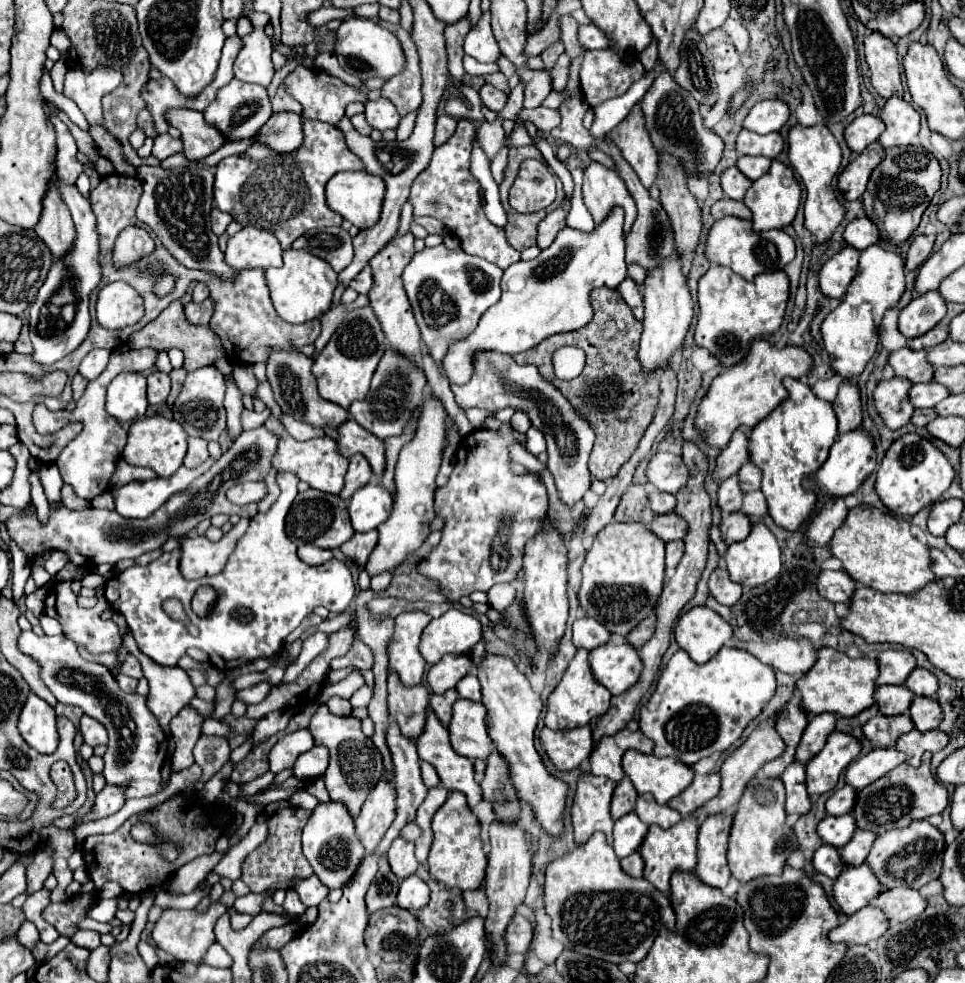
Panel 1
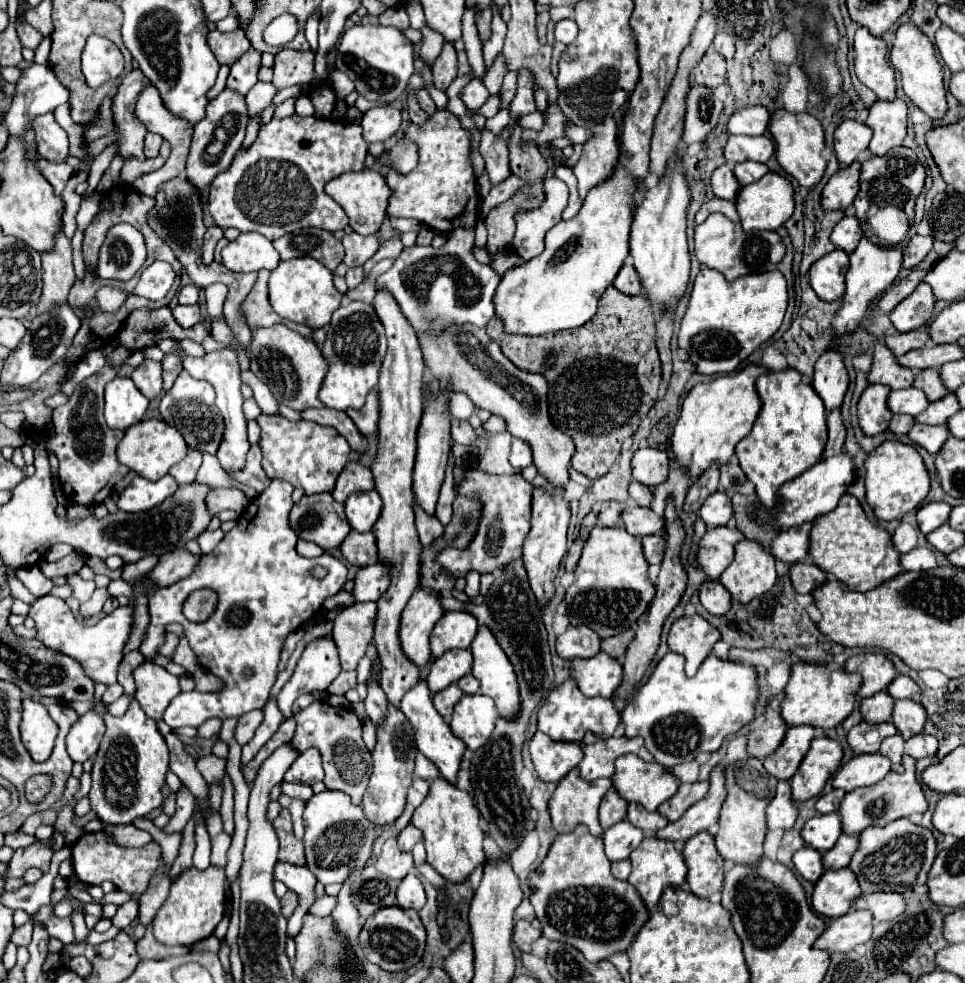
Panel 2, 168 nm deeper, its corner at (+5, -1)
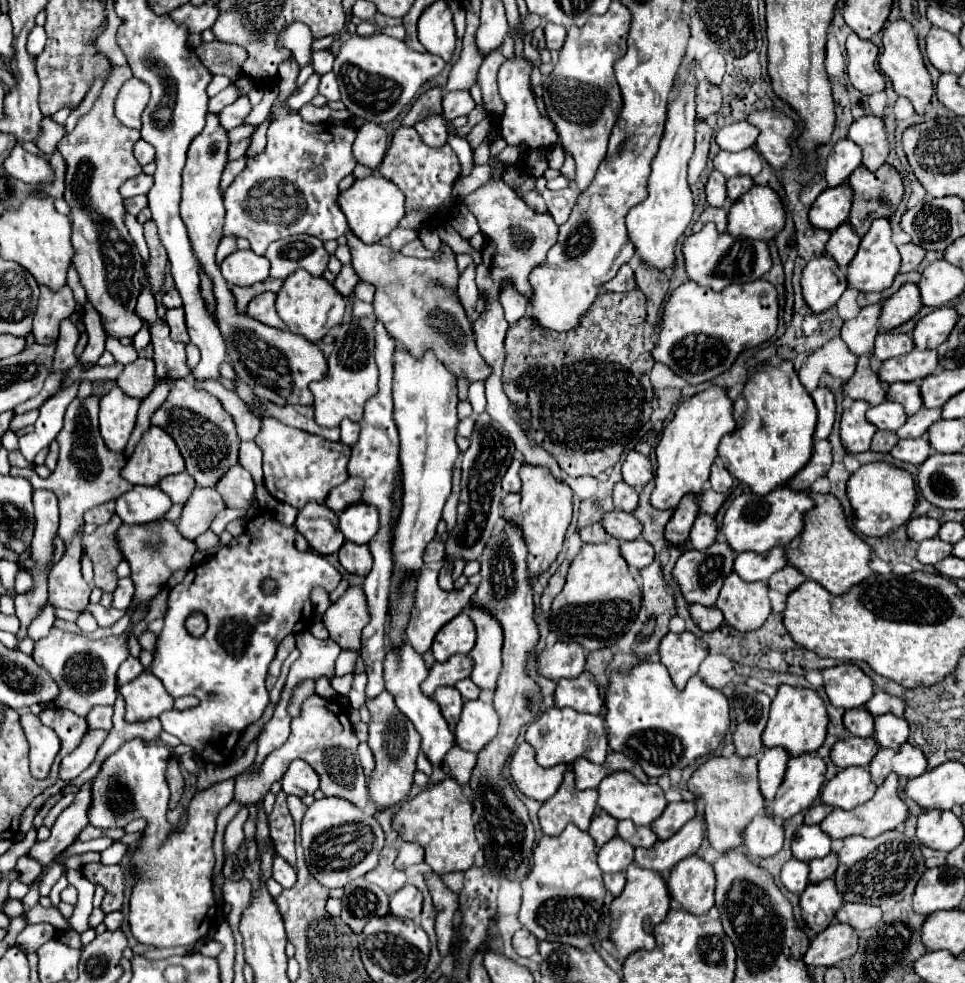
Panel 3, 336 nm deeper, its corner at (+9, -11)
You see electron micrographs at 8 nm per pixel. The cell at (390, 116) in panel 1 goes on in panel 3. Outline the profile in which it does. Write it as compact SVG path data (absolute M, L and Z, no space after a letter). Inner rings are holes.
M366 122L364 126L360 126L356 130L356 140L354 140L354 158L358 160L358 164L370 166L370 168L378 168L386 148L388 148L388 134L380 124L372 124Z

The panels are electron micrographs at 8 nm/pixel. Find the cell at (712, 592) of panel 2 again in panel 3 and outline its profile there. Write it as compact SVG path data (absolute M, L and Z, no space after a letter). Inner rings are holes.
M692 604L688 610L690 610L692 620L698 624L698 628L702 628L702 630L706 630L706 632L718 628L718 626L724 622L722 612L718 612L718 608L714 608L714 606Z

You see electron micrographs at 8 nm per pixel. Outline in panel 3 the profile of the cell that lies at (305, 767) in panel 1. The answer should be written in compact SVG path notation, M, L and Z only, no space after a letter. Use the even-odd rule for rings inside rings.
M294 760L282 776L280 784L286 794L294 794L300 798L304 794L314 794L318 790L318 774L308 762Z

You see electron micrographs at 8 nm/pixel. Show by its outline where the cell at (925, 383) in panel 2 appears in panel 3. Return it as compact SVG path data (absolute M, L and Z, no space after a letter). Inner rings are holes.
M898 382L888 386L888 400L900 402L906 408L906 414L912 416L914 412L924 408L922 396L920 396L920 386L916 382Z

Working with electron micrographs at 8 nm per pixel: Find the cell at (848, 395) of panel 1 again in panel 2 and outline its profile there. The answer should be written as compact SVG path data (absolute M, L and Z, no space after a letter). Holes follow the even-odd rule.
M832 410L828 414L826 426L828 426L828 442L826 442L826 448L822 452L822 458L830 458L834 454L840 454L842 446L844 446L844 438L846 438L846 428L844 428L840 410Z

